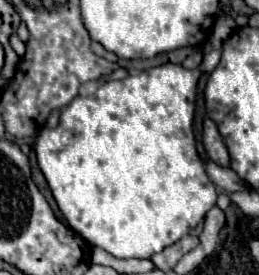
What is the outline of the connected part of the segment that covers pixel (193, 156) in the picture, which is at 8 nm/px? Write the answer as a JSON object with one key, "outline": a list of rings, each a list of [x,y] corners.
{"outline":[[[220,17],[214,25],[214,31],[212,31],[212,37],[210,41],[206,43],[204,47],[204,61],[198,69],[190,71],[182,65],[174,65],[174,63],[166,63],[166,65],[160,65],[160,67],[154,67],[148,71],[140,71],[136,74],[128,75],[126,79],[122,81],[106,81],[102,83],[96,93],[88,95],[88,97],[76,97],[72,99],[70,105],[66,105],[62,109],[62,115],[60,115],[60,123],[58,127],[54,129],[42,129],[40,131],[40,137],[38,137],[38,167],[40,171],[44,173],[46,181],[48,181],[48,187],[58,203],[58,209],[60,213],[64,215],[64,219],[68,221],[68,225],[80,233],[90,245],[94,247],[102,247],[106,249],[108,253],[112,253],[114,257],[120,257],[120,259],[148,259],[152,257],[154,253],[160,253],[164,247],[176,243],[180,237],[188,235],[190,231],[194,231],[202,221],[204,221],[204,215],[210,207],[216,205],[216,187],[214,183],[208,179],[206,171],[204,171],[204,165],[200,161],[198,153],[196,153],[196,141],[194,141],[194,131],[192,131],[192,119],[194,119],[194,101],[196,101],[196,85],[198,85],[198,79],[204,71],[212,71],[216,67],[216,63],[220,61],[220,49],[222,49],[222,41],[228,39],[228,35],[236,29],[236,21],[232,17]]]}

